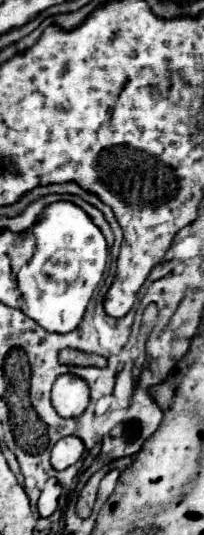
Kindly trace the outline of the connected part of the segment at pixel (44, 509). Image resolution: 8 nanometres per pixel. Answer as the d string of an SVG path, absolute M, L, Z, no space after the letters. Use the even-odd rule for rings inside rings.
M50 477L42 489L42 495L38 499L38 513L40 517L50 517L56 511L58 505L58 497L60 497L62 487L58 485L58 481L54 477Z

